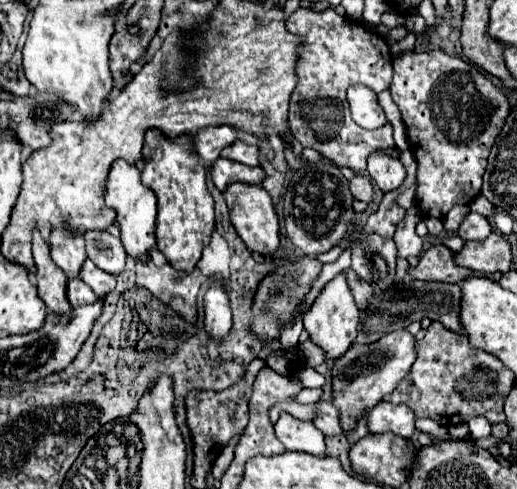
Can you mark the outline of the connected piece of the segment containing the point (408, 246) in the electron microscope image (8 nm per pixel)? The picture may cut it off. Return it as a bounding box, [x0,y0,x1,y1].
[394,206,422,258]

